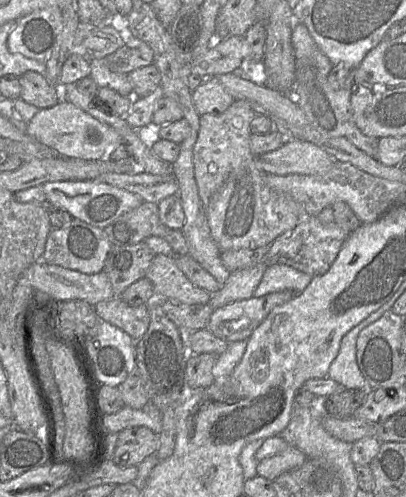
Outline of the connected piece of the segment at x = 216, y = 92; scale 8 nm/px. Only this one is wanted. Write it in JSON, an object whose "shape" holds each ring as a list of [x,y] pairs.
{"shape":[[[216,77],[204,78],[201,85],[192,91],[192,100],[201,115],[220,115],[234,102]]]}

